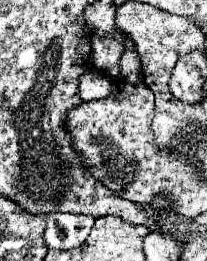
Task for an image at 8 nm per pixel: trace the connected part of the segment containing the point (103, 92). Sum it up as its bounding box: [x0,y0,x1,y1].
[79,71,111,101]

